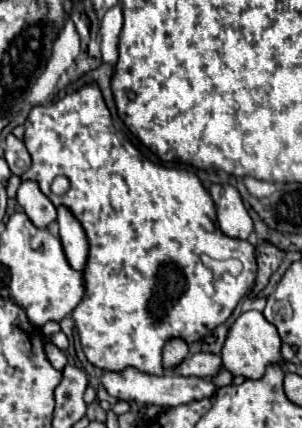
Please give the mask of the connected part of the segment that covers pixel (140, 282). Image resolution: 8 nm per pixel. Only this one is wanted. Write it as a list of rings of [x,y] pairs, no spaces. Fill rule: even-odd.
[[[96,82],[84,84],[56,102],[34,106],[24,128],[24,144],[32,156],[32,166],[22,174],[22,180],[36,180],[54,206],[68,206],[90,242],[90,256],[84,268],[86,294],[72,312],[86,358],[102,370],[134,366],[140,372],[162,376],[162,348],[170,338],[180,336],[188,344],[204,338],[228,320],[236,304],[250,292],[256,278],[254,246],[222,234],[216,226],[214,200],[194,172],[150,162],[122,132],[116,132]],[[62,174],[70,180],[70,190],[64,196],[54,196],[50,184]],[[202,254],[220,260],[238,258],[244,264],[240,276],[230,278],[230,290],[214,290],[214,276],[200,262]]]

